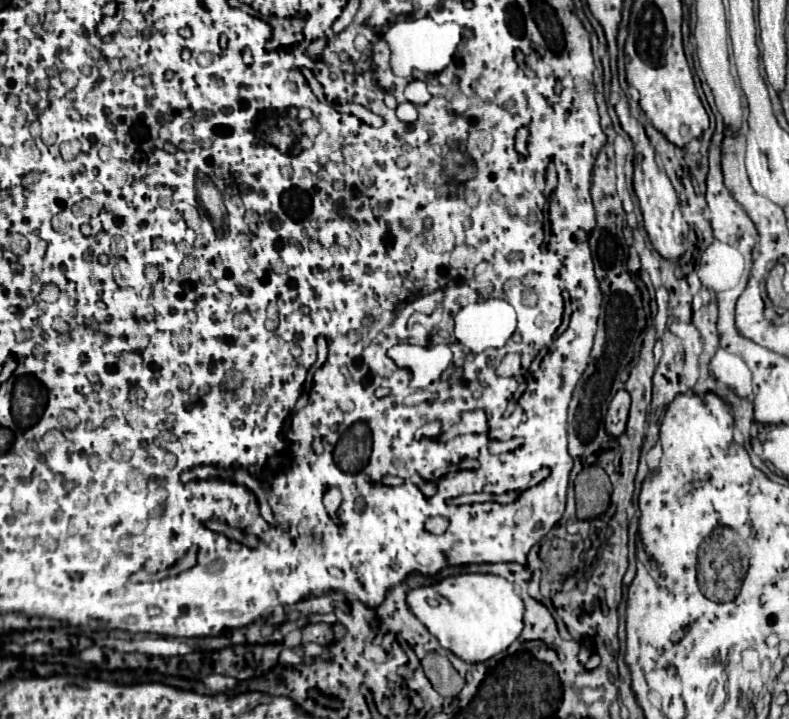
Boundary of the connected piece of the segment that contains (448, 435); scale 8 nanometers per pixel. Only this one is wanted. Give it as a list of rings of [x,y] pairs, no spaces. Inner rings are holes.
[[[476,410],[463,413],[461,421],[457,424],[453,424],[448,431],[444,432],[441,439],[448,439],[449,441],[458,435],[468,433],[487,434],[487,432],[486,414],[482,410]]]

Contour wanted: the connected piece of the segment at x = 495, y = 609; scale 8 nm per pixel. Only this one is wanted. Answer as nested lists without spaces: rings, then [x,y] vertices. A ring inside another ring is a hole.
[[[456,574],[436,584],[412,588],[406,594],[406,604],[444,648],[466,662],[484,662],[484,658],[504,652],[524,626],[522,598],[506,578],[494,574]]]

